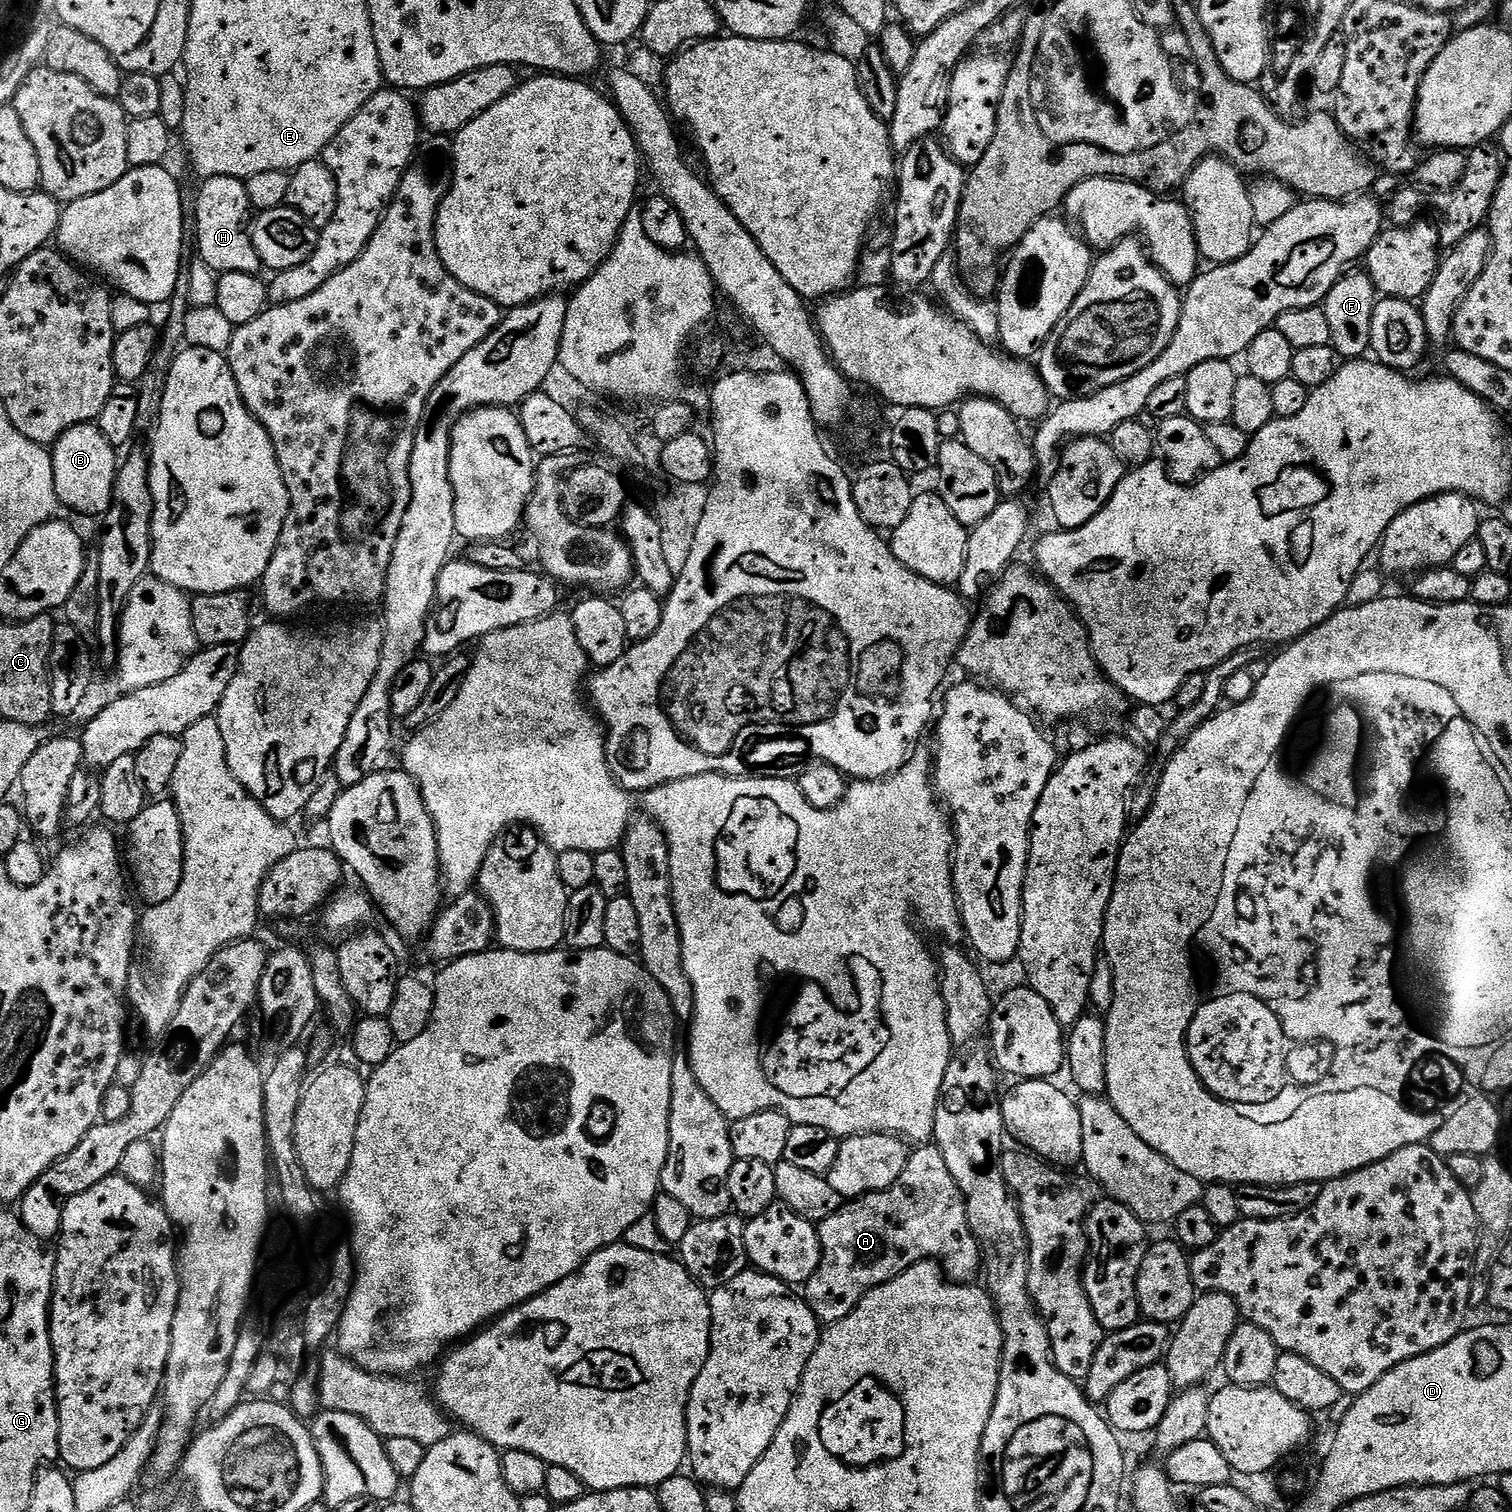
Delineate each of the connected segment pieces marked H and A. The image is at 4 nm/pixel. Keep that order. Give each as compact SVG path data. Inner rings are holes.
M210 176L203 181L200 188L200 197L196 200L196 248L204 259L208 268L213 268L216 274L226 272L251 272L261 271L262 265L258 258L258 250L254 250L252 241L252 225L254 223L254 209L250 202L250 194L246 194L245 181L233 176Z
M920 1146L911 1153L906 1166L893 1184L884 1192L871 1192L849 1199L830 1218L819 1221L820 1265L815 1274L803 1285L802 1296L821 1325L827 1326L846 1318L862 1302L872 1288L887 1284L910 1266L923 1260L942 1262L942 1271L949 1281L966 1284L975 1281L982 1264L976 1239L968 1225L964 1199L946 1170L946 1161L935 1146Z

